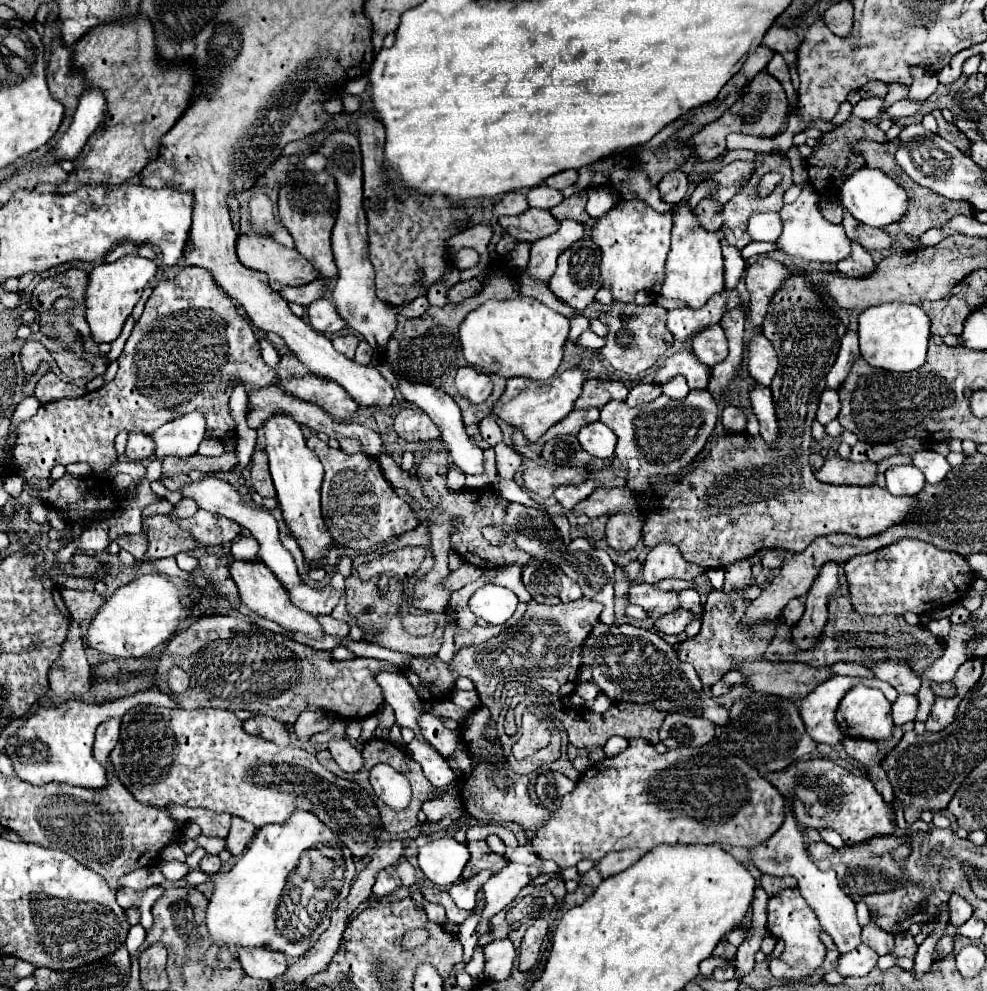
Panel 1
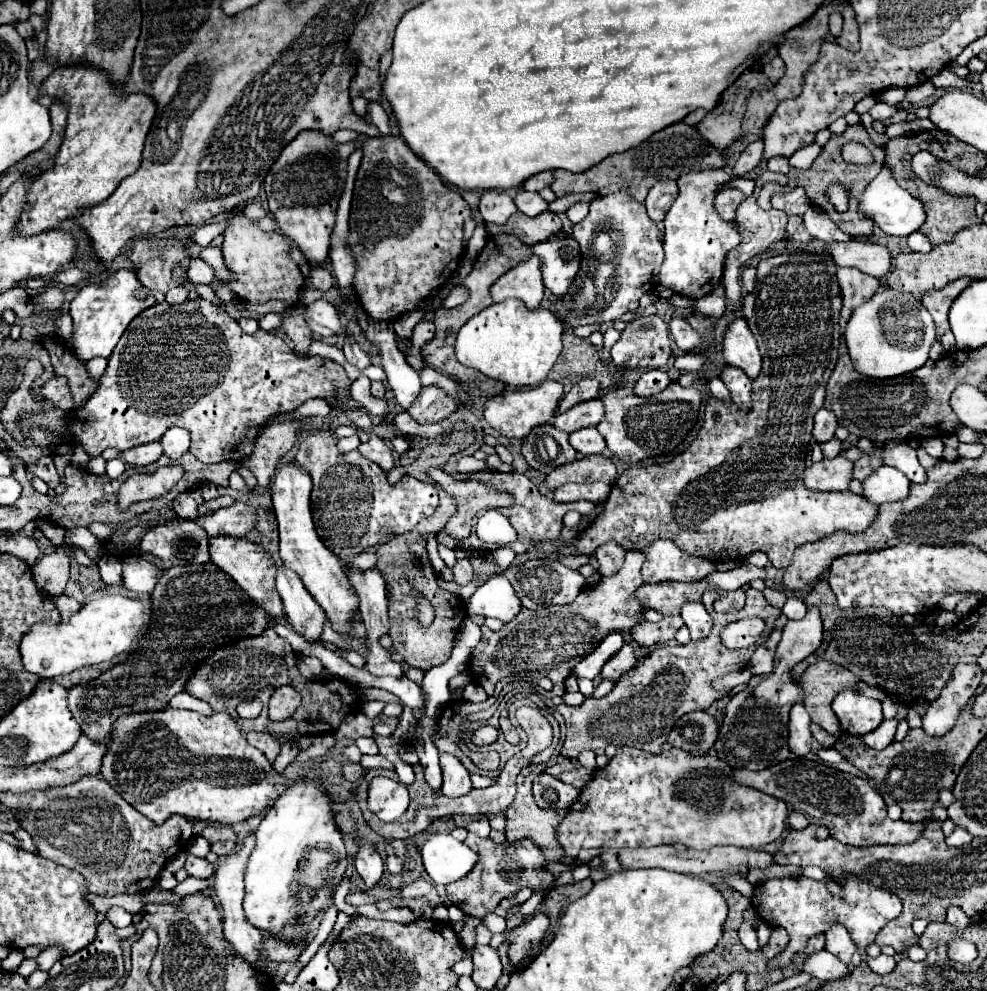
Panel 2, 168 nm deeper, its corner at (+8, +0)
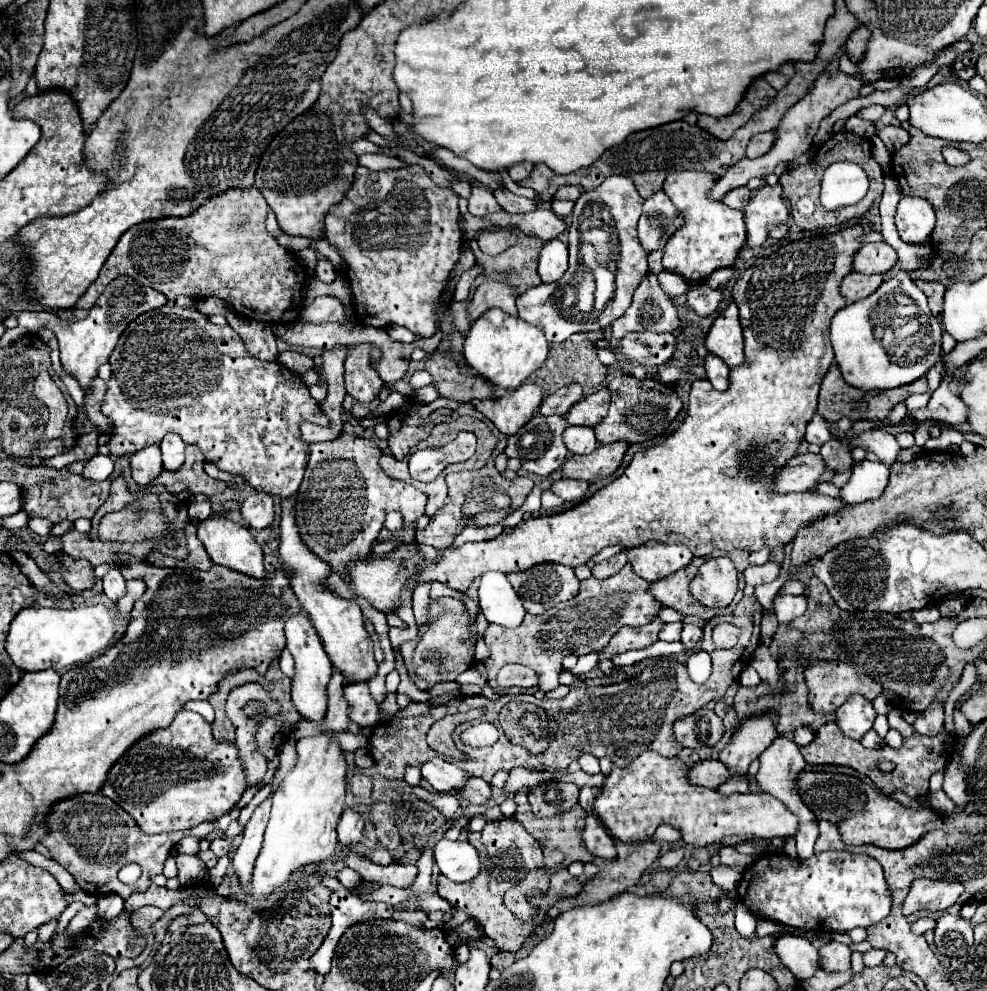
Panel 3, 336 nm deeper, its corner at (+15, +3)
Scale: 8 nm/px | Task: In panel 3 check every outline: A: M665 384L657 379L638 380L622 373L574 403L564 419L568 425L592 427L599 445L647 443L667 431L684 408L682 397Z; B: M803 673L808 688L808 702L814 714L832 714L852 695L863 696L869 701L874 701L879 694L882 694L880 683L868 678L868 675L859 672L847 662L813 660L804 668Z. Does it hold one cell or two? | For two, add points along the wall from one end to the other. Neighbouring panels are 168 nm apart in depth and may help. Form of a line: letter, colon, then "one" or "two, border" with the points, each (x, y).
A: two, border (605, 385), (609, 392), (608, 411), (592, 428)
B: one

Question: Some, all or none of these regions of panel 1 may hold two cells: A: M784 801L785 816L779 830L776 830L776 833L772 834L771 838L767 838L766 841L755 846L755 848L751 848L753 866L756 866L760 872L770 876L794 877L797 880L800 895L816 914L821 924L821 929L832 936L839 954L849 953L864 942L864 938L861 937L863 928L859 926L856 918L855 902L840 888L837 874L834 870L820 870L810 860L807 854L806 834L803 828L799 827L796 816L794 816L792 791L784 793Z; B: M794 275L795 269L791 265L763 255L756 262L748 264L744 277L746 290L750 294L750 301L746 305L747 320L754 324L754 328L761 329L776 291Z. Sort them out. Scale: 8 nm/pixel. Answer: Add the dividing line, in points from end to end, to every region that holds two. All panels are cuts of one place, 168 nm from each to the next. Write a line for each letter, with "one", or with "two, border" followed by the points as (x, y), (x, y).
A: one
B: one

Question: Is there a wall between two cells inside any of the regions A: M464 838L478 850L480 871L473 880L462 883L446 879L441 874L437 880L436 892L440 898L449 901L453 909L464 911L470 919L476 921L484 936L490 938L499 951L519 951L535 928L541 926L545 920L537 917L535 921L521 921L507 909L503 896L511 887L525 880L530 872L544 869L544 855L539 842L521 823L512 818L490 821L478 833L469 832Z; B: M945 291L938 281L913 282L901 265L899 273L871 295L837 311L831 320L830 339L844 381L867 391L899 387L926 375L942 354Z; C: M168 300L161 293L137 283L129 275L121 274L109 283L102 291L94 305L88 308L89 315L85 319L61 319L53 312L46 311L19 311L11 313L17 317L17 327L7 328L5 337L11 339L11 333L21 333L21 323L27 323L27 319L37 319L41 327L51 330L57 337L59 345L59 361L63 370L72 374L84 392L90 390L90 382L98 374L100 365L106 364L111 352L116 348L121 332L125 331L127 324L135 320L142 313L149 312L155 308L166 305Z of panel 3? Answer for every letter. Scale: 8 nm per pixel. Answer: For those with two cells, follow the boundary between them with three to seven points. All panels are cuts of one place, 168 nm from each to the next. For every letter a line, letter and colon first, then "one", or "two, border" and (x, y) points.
A: one
B: two, border (915, 282), (914, 284), (925, 296), (930, 312), (940, 322)
C: one

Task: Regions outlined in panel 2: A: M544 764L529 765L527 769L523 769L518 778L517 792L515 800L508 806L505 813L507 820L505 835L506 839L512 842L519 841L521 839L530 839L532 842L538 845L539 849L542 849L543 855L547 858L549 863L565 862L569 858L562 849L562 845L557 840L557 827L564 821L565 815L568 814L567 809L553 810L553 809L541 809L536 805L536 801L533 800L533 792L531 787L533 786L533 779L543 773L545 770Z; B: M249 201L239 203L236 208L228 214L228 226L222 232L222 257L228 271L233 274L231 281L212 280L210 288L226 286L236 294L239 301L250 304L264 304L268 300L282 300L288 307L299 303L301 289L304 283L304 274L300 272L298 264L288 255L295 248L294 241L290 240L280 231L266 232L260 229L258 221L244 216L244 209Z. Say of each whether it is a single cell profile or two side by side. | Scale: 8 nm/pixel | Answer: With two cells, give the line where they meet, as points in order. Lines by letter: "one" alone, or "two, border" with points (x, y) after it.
A: one
B: one

